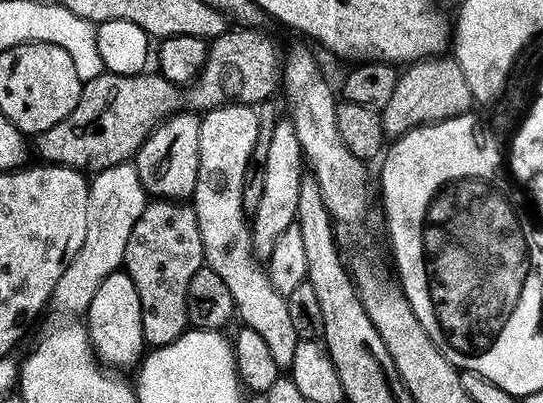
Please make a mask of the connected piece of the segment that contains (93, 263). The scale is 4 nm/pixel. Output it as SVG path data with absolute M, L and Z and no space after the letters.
M130 161L100 169L94 176L88 183L87 227L83 246L76 252L72 262L66 265L52 295L54 301L63 302L65 309L81 313L88 309L102 281L113 271L118 271L124 263L131 230L149 203L136 165Z

